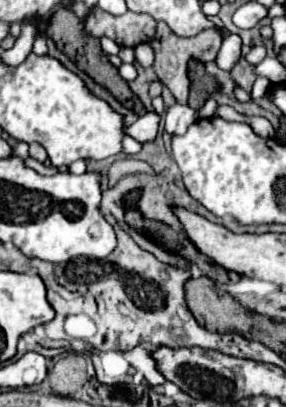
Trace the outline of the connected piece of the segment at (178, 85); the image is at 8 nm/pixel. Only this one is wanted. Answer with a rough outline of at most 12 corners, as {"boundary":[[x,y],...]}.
{"boundary":[[164,22],[150,44],[154,72],[188,104],[188,60],[210,58],[208,40],[182,40]]}

